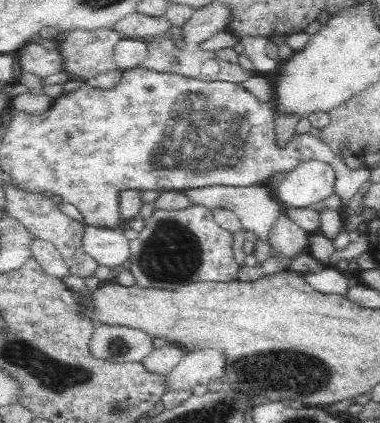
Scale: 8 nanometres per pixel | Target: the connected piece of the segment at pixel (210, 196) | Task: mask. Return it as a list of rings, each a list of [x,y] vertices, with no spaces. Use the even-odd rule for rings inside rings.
[[[267,183],[251,185],[251,186],[229,186],[228,184],[213,184],[213,186],[203,186],[199,188],[190,188],[185,190],[192,198],[194,204],[205,204],[209,208],[228,207],[233,210],[245,231],[250,231],[257,236],[257,243],[253,252],[259,264],[263,264],[265,260],[272,257],[273,241],[271,241],[271,232],[277,224],[279,210],[283,204],[276,187],[270,186]]]

